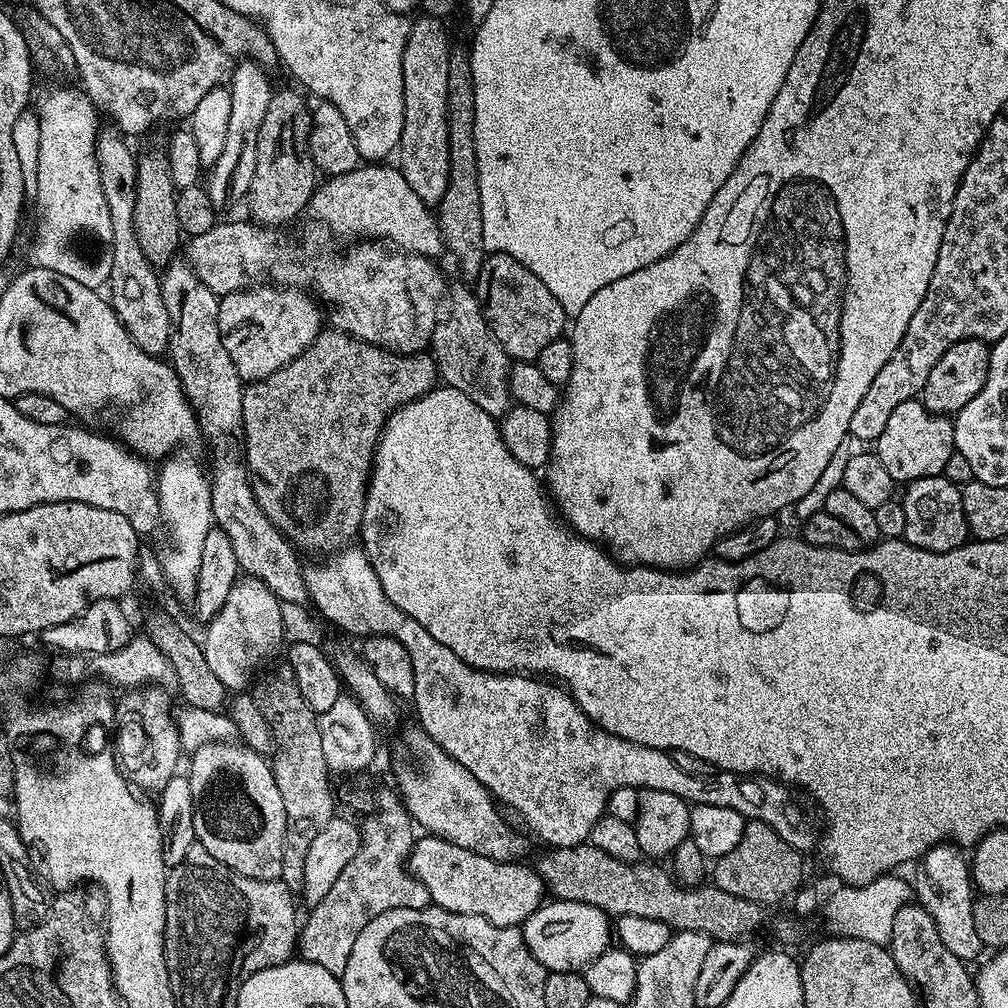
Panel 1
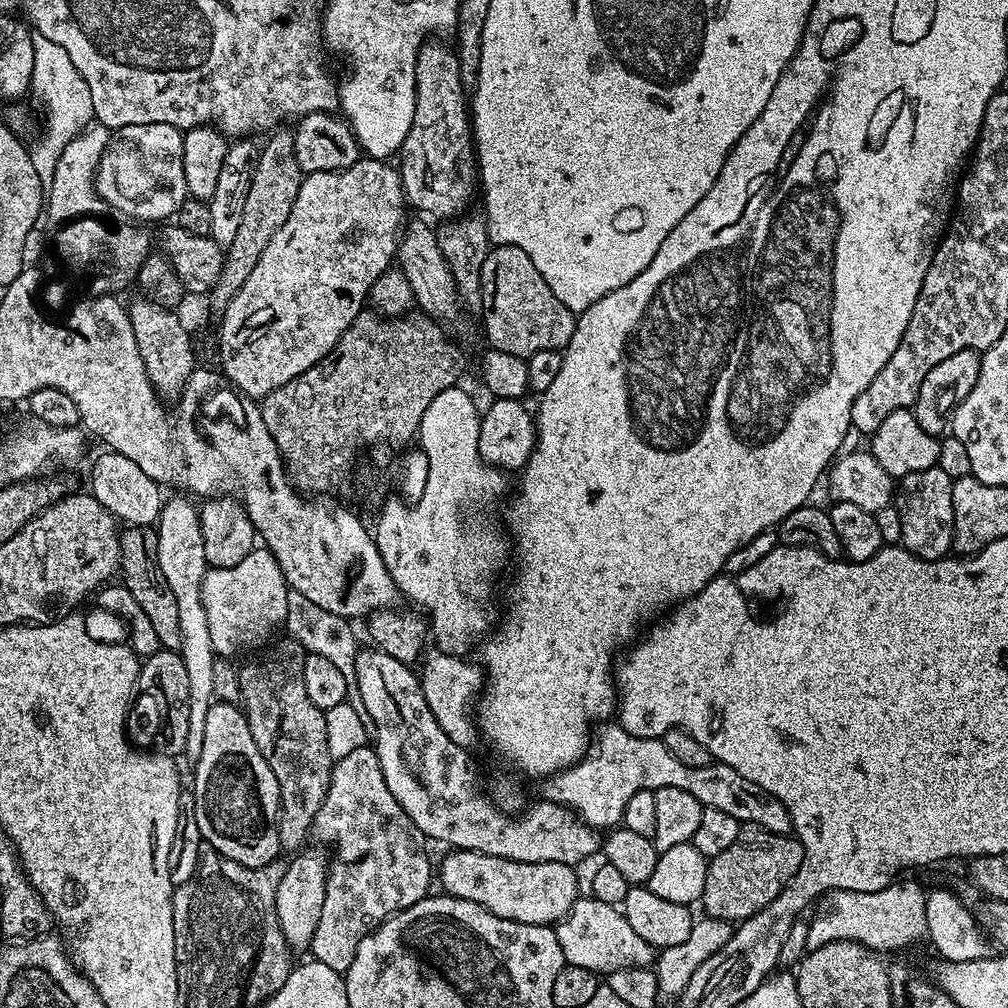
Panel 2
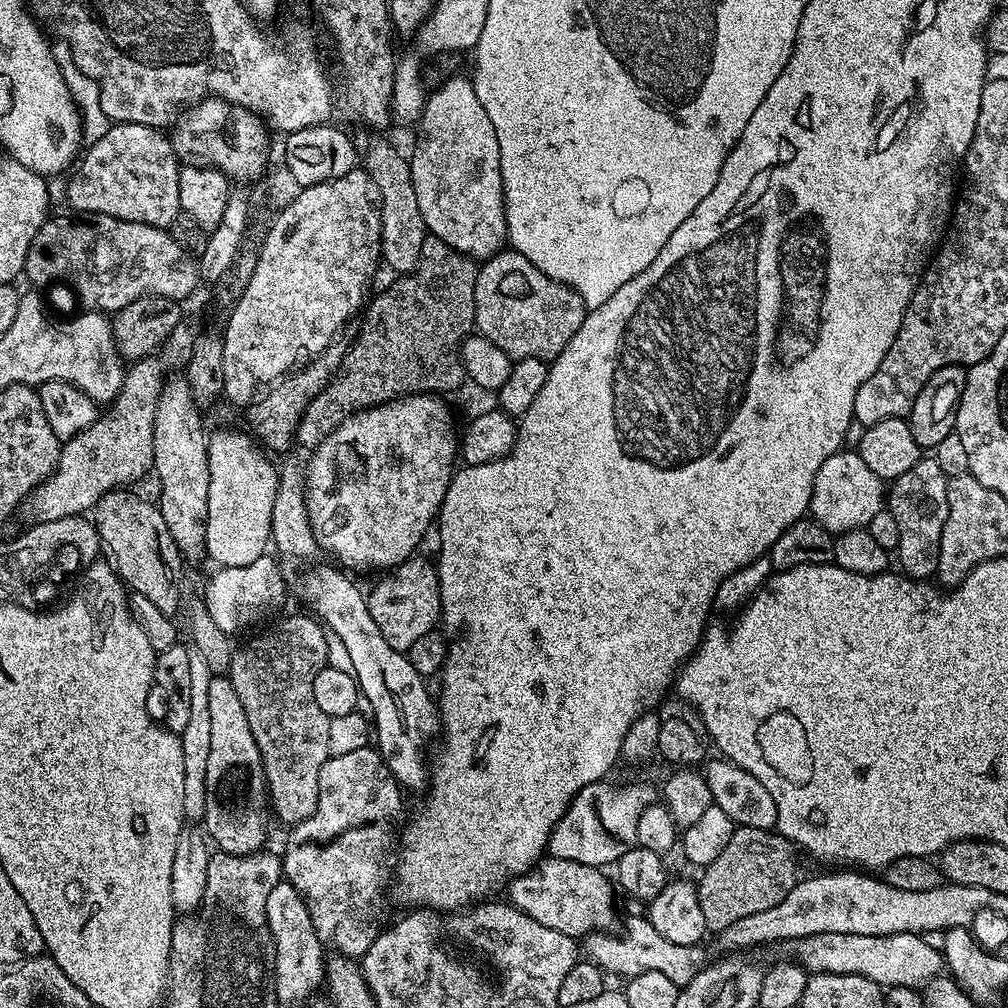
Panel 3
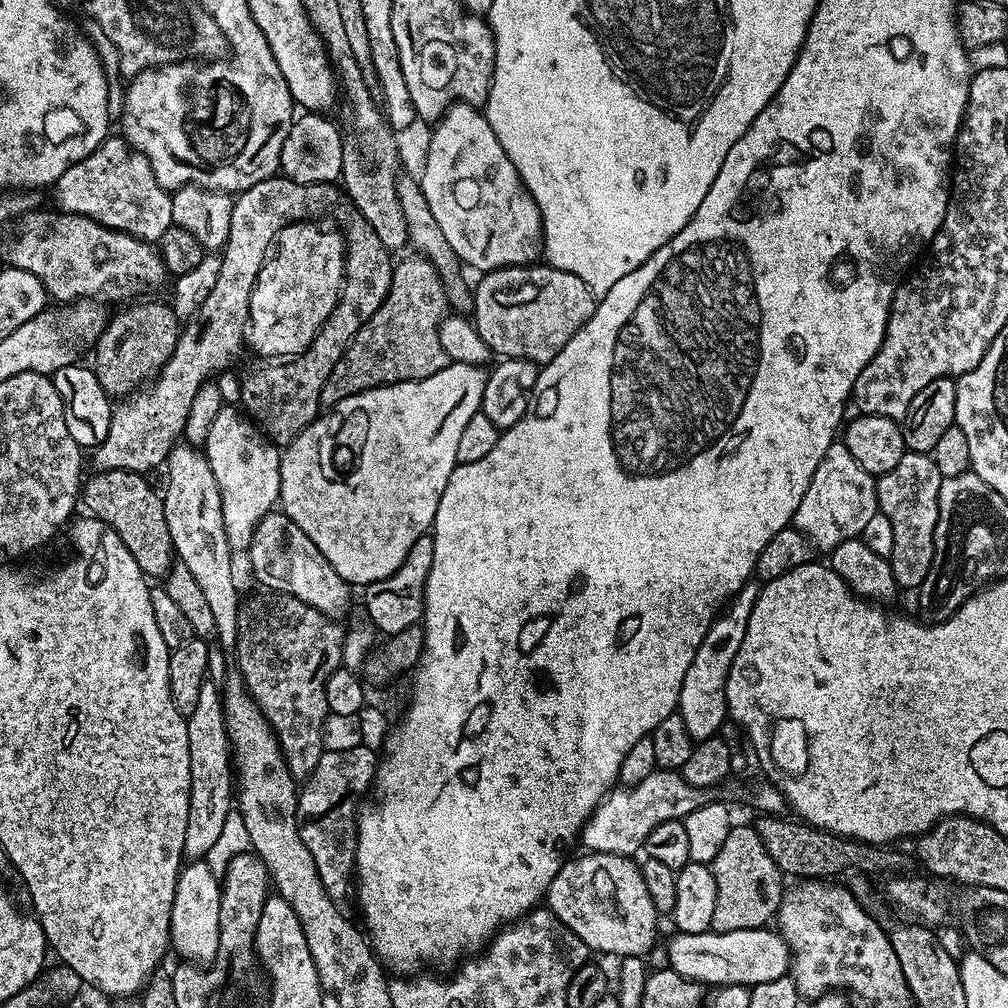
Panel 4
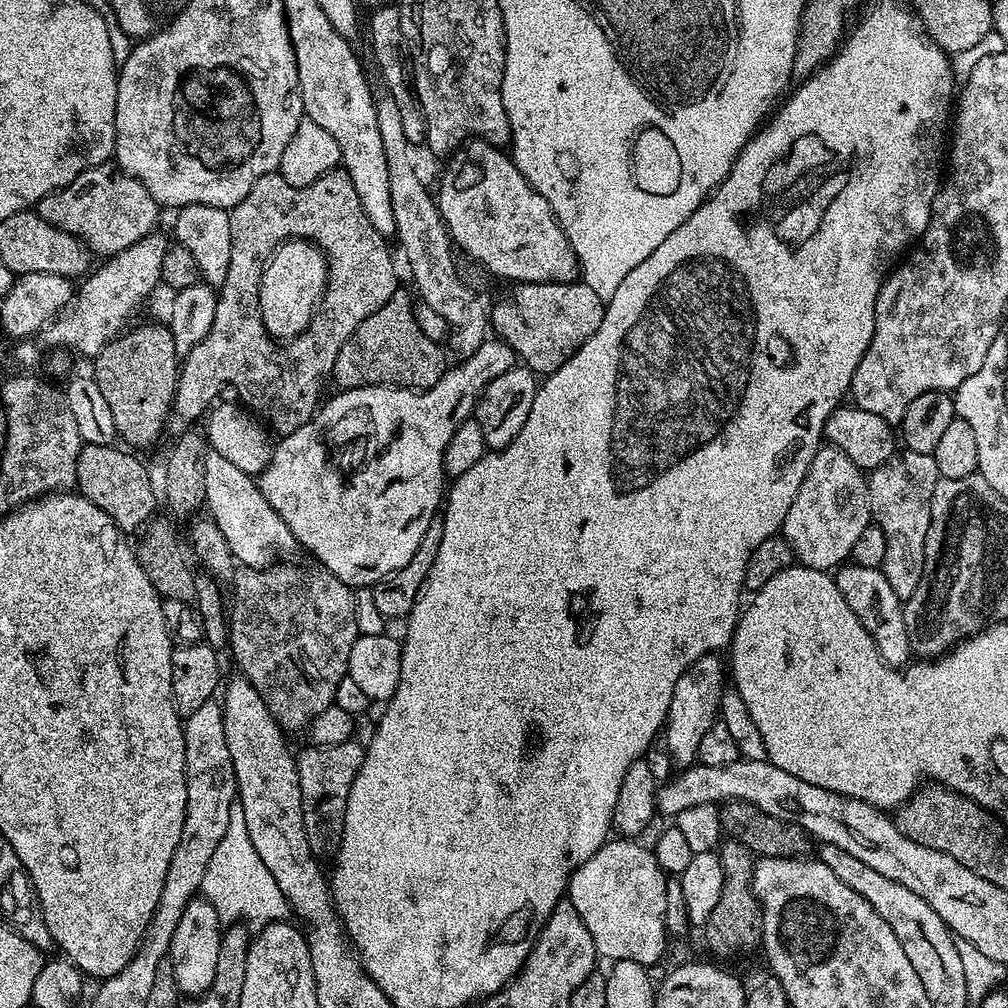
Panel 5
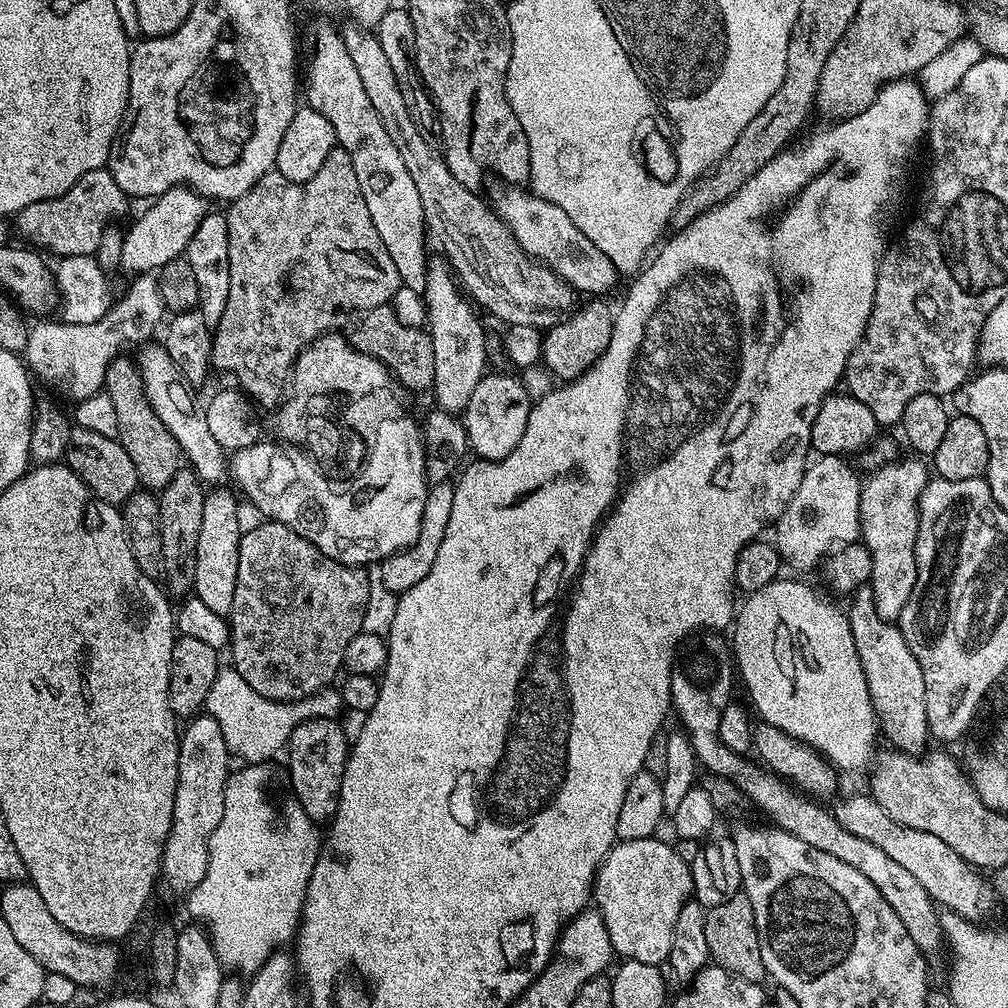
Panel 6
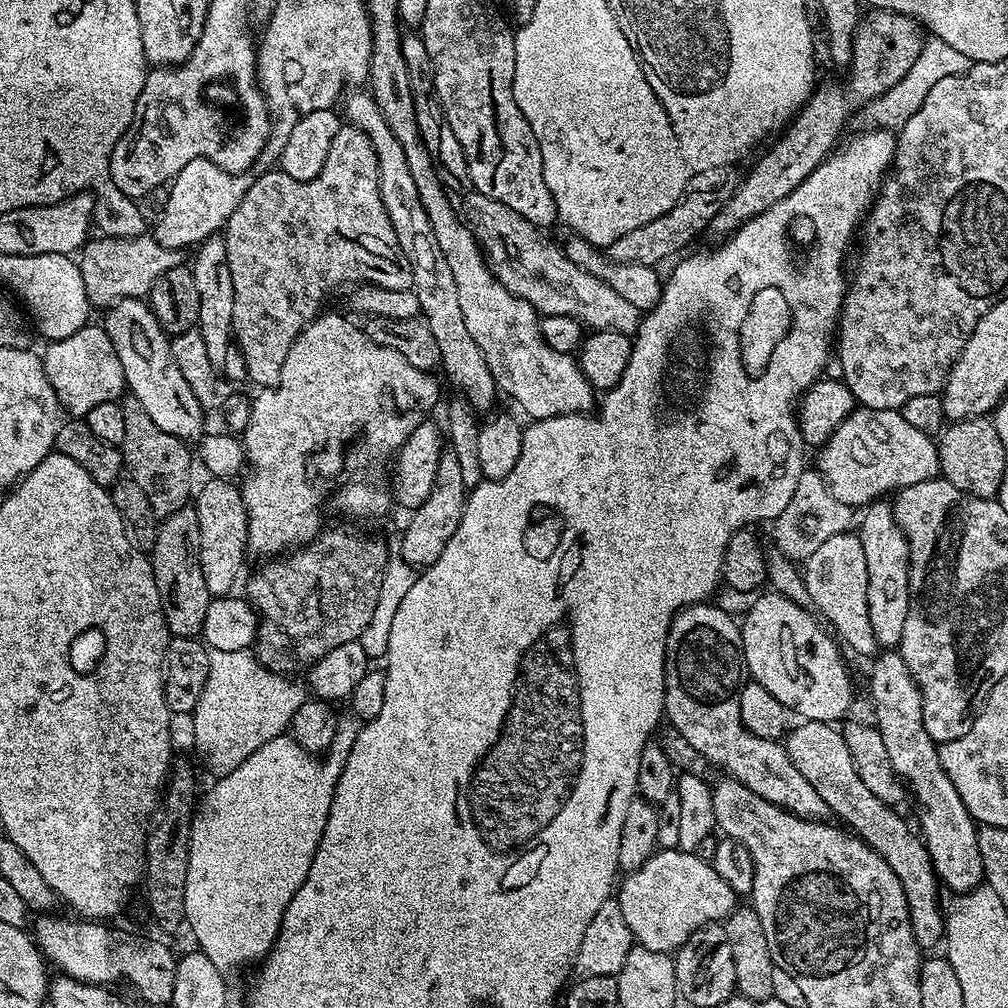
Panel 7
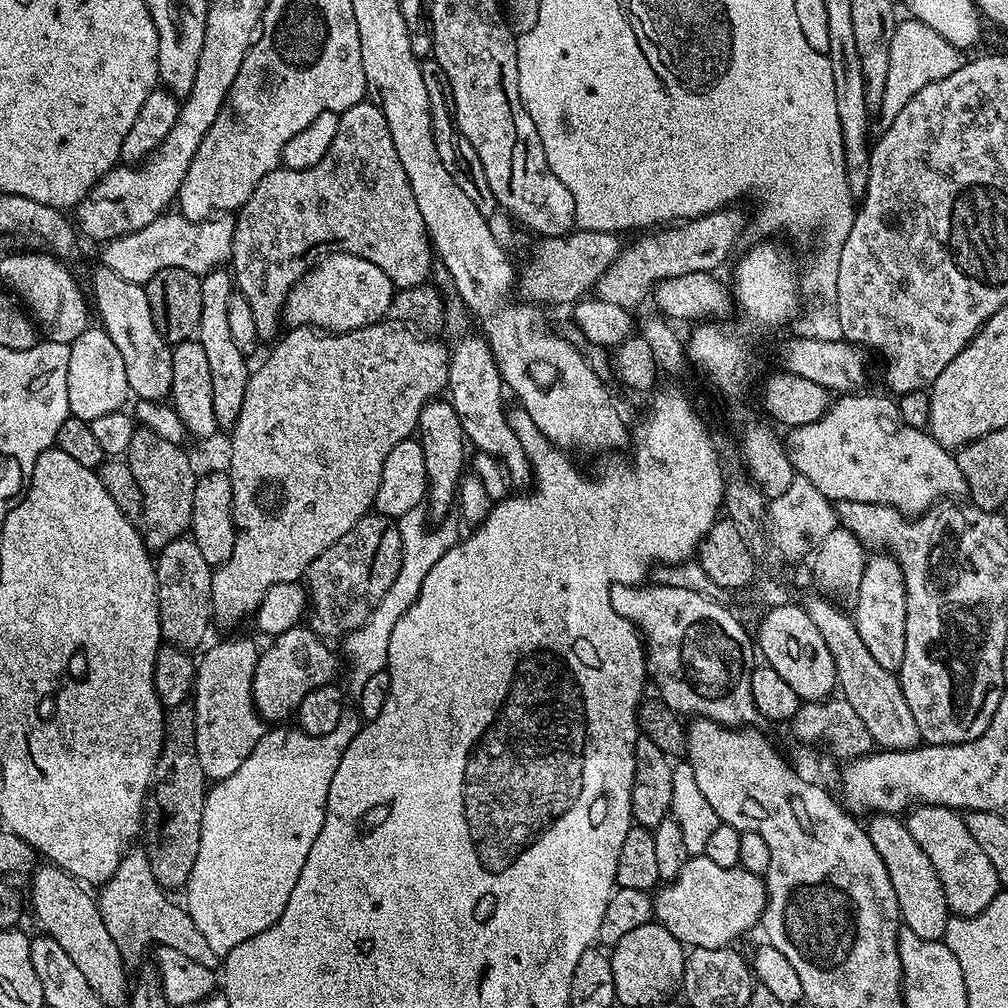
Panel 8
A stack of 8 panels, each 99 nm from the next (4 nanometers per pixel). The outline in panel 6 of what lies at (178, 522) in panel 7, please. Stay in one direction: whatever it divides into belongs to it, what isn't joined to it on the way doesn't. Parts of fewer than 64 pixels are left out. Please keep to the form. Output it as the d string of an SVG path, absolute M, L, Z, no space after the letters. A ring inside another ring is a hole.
M181 466L159 493L160 529L162 530L162 584L169 597L184 598L192 592L194 562L198 550L198 530L202 530L202 506L205 485L191 467Z

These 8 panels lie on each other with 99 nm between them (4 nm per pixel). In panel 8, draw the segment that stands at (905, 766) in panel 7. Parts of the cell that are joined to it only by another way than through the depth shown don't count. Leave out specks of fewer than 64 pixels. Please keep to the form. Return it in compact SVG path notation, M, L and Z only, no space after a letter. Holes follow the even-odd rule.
M921 804L907 813L906 823L910 834L914 834L914 842L922 846L926 858L930 858L934 870L938 870L938 882L942 882L949 913L976 916L986 910L1002 887L998 870L970 834L965 817L943 804Z

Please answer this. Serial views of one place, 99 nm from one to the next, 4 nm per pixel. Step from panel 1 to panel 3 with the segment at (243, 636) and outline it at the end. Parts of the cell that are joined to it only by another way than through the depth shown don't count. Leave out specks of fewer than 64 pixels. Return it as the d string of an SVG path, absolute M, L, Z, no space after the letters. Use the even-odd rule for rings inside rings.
M265 554L258 558L258 562L229 564L215 569L216 573L209 578L208 589L202 593L202 599L210 610L210 618L214 618L218 625L218 630L237 634L243 628L258 623L271 608L283 602L284 576L275 559L275 555Z

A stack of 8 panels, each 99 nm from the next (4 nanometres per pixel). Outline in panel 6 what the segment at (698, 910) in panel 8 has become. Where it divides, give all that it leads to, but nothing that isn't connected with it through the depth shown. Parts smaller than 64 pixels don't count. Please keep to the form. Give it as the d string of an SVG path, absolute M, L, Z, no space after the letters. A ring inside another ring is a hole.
M649 838L612 845L596 871L594 908L606 922L613 953L625 961L663 965L670 954L678 914L693 895L692 869L671 843Z

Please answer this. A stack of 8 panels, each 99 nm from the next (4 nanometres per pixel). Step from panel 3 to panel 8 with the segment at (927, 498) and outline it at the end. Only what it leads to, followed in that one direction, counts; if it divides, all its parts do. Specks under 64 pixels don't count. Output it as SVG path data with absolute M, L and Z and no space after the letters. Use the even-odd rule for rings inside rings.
M872 554L867 557L854 605L854 621L863 645L883 669L899 673L902 658L906 658L906 586L893 556Z

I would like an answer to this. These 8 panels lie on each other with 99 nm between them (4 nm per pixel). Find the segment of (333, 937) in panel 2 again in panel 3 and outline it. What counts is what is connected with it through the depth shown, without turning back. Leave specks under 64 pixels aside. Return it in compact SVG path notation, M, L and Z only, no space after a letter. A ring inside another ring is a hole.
M375 747L354 750L350 754L329 756L318 774L318 806L310 818L291 829L294 842L304 842L308 838L328 838L334 832L382 814L390 814L390 826L398 826L402 820L404 808L402 789L392 777L392 771L385 766ZM364 812L364 816L360 816Z

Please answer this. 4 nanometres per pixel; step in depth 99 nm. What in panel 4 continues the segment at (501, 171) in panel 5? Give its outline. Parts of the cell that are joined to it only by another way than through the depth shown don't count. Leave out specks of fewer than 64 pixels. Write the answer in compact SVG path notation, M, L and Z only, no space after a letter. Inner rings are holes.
M454 103L431 125L432 137L424 152L424 169L418 172L420 189L426 194L426 206L434 213L439 229L460 263L477 268L477 273L499 268L534 264L541 259L544 227L538 206L526 190L514 162L502 150L502 142L490 130L490 122L474 104Z

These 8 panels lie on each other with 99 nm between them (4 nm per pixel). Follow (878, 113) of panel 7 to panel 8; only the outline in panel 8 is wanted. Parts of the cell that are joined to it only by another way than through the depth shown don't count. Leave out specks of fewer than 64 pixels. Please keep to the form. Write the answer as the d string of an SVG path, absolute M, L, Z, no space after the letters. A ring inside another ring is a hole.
M909 16L897 21L890 40L890 69L886 78L886 90L883 91L883 101L878 105L879 111L882 111L881 121L886 124L893 121L914 94L918 94L930 82L945 80L954 71L960 70L965 62L961 49L946 42L925 23Z

